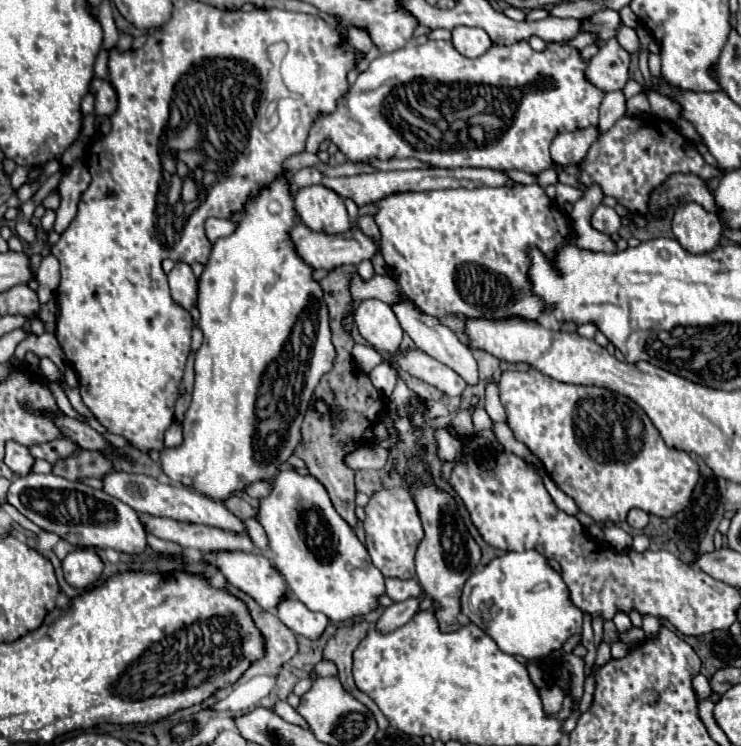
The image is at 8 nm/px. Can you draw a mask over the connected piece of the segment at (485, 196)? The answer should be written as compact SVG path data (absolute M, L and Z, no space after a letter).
M516 184L514 188L480 186L474 190L428 190L396 192L372 202L378 212L374 220L380 228L382 256L404 294L426 314L456 314L466 318L510 318L522 316L536 320L546 308L528 286L528 246L536 244L544 254L552 254L570 238L570 220L550 202L540 184Z

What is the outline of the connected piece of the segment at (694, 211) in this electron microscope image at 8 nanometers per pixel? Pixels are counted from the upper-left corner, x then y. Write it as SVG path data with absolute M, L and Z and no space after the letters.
M682 204L674 210L672 232L688 252L702 254L718 248L722 222L718 214L710 214L702 206Z

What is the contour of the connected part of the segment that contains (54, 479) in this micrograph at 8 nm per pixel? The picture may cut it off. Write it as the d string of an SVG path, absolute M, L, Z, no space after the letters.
M28 474L14 478L8 490L8 502L14 504L26 518L42 530L56 532L60 538L76 546L114 548L128 554L138 554L146 548L146 532L138 512L106 494L104 490L90 488L82 482L70 482L56 474Z

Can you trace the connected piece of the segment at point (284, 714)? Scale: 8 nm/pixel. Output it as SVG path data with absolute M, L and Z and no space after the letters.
M278 702L276 706L274 706L274 712L280 716L280 718L284 718L286 722L290 722L290 724L296 724L296 726L300 726L300 728L310 728L308 726L308 722L288 704L288 702Z

